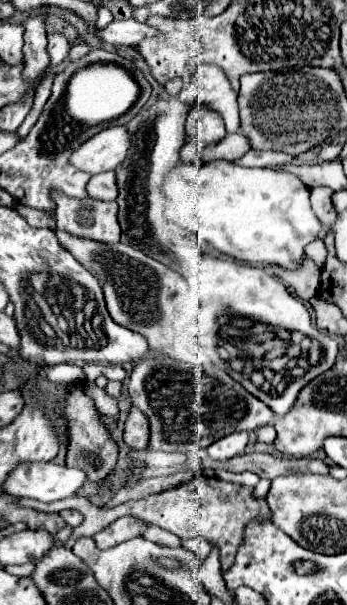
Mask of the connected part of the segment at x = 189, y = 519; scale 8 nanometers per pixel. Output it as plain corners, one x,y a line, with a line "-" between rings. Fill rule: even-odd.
197,475
195,479
191,479
191,481
187,481
179,487
173,487
173,489
165,489
157,495
149,495
149,497
143,497
143,499
137,499
137,501
121,503
113,509
101,509
85,497
67,497
67,499
53,501
53,503
41,503
37,499
21,499
19,503
23,507
31,507
31,509
38,511
81,509
85,519
79,527
75,527
75,531
73,531
73,535
71,535
71,539
67,541
65,547
71,547
75,543
75,539
79,539
79,535
93,537
97,531
105,529
107,525
111,525
113,521
117,521
119,517
125,517
125,515
137,515
145,521
169,531
169,515
173,515
173,517
177,517
177,519
173,519
173,533
175,535
179,535
179,537
199,537
201,535
209,543
219,547
221,573
227,571
233,565
233,559
237,555
237,547
241,547
245,523
249,523
249,519
271,519
271,511
269,511
267,501
255,499
253,487
221,481
221,479
215,479
215,477
203,477
203,475

